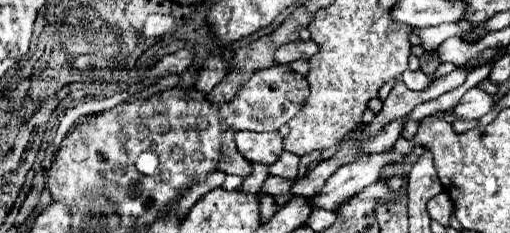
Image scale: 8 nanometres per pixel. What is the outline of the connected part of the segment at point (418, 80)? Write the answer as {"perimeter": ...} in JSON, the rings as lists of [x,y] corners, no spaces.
{"perimeter":[[[405,70],[402,73],[402,81],[405,85],[414,91],[420,91],[425,89],[432,81],[421,70],[410,71]]]}

